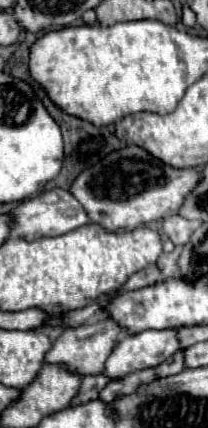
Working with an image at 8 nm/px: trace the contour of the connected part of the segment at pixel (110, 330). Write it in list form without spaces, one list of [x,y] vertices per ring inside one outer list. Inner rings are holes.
[[[106,317],[92,325],[78,325],[74,329],[66,329],[52,345],[52,349],[46,355],[46,363],[64,363],[68,369],[80,373],[80,375],[98,375],[104,371],[104,363],[108,355],[112,355],[118,337],[124,333],[124,329],[112,319]]]

